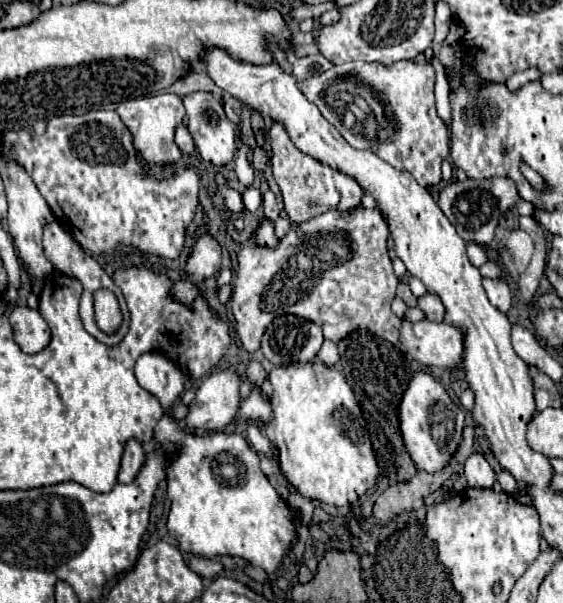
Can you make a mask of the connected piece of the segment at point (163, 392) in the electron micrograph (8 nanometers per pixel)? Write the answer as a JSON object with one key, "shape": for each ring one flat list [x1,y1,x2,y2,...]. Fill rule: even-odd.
{"shape":[[141,354,135,364,137,382,151,392,163,408,173,406,173,400,179,398,179,390,185,390,183,370,161,354]]}

